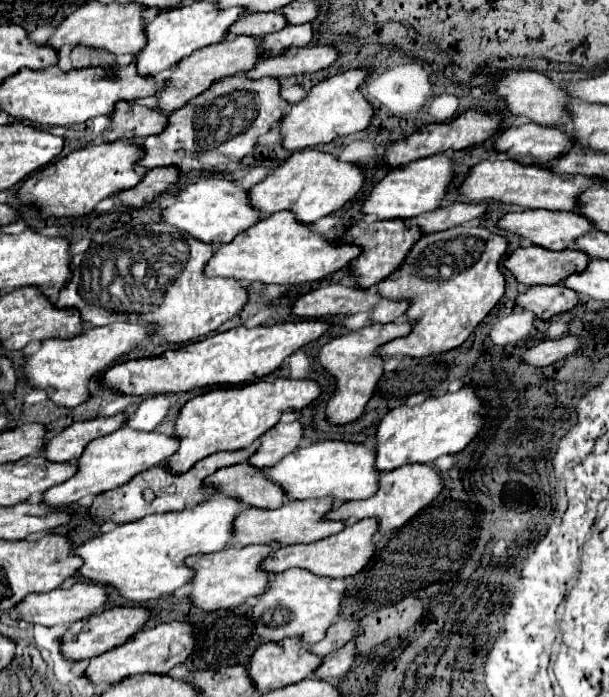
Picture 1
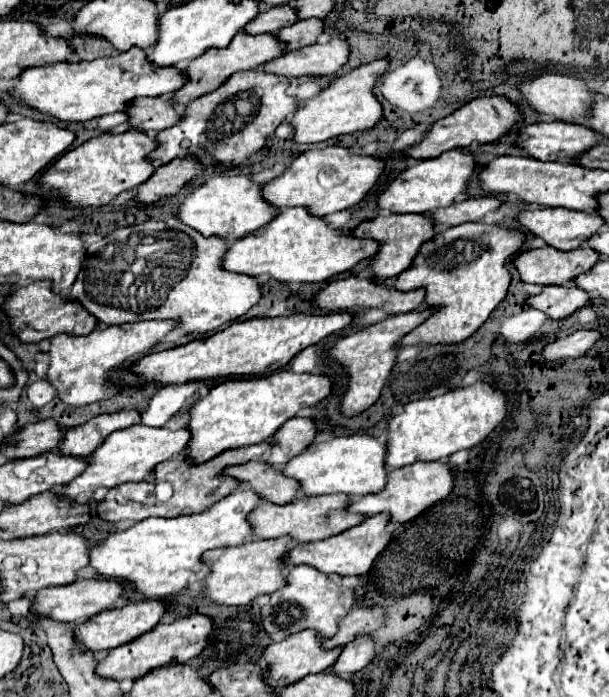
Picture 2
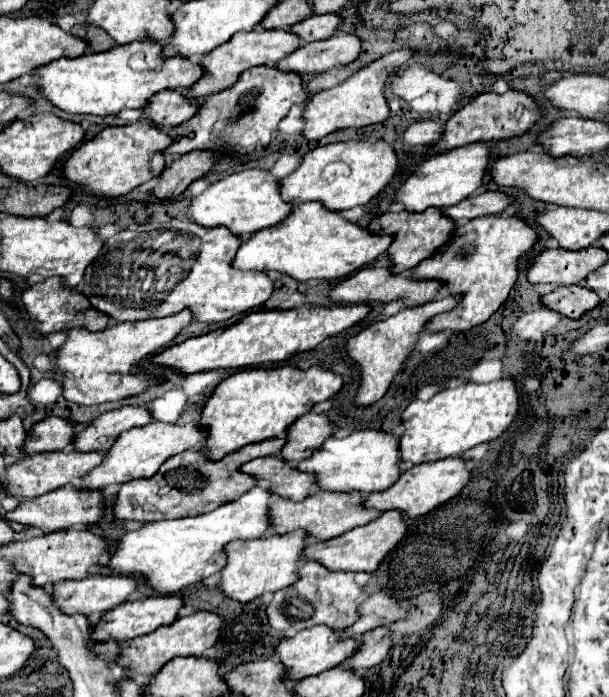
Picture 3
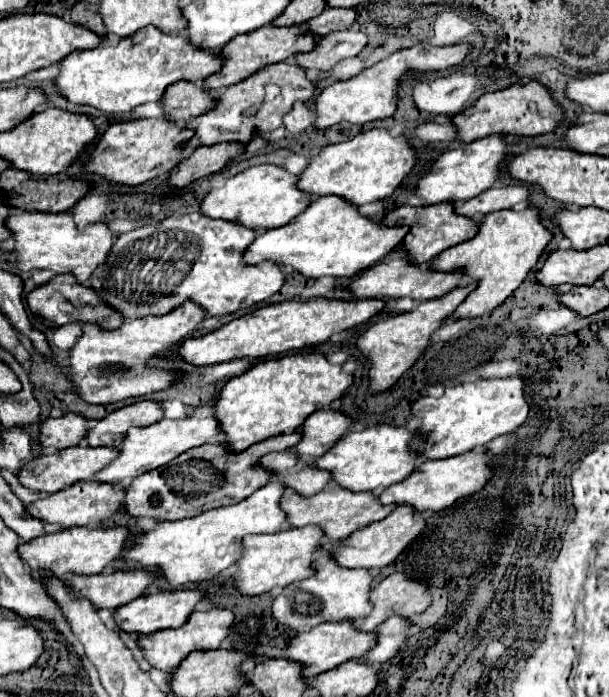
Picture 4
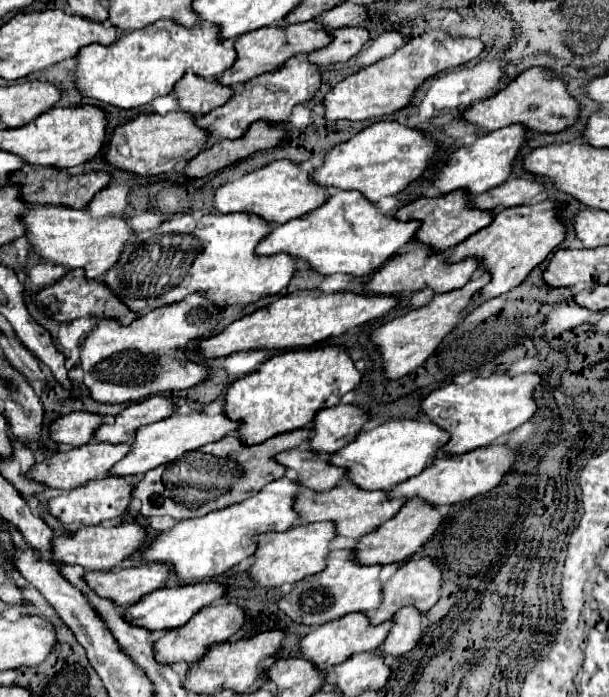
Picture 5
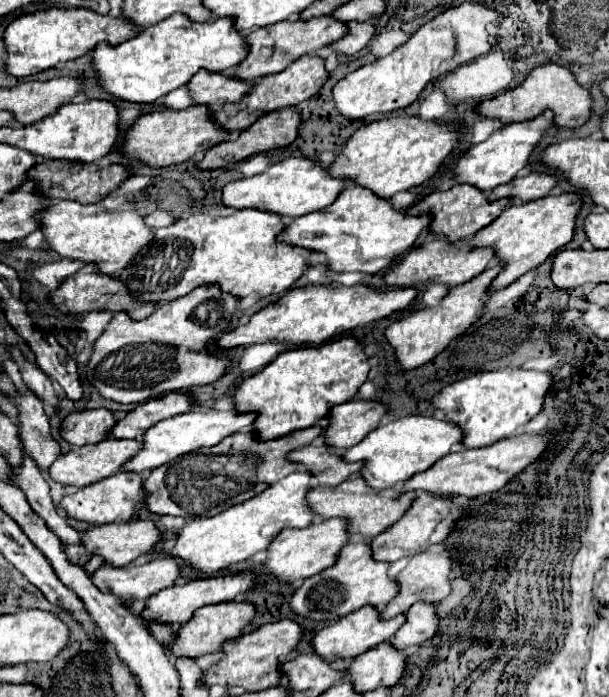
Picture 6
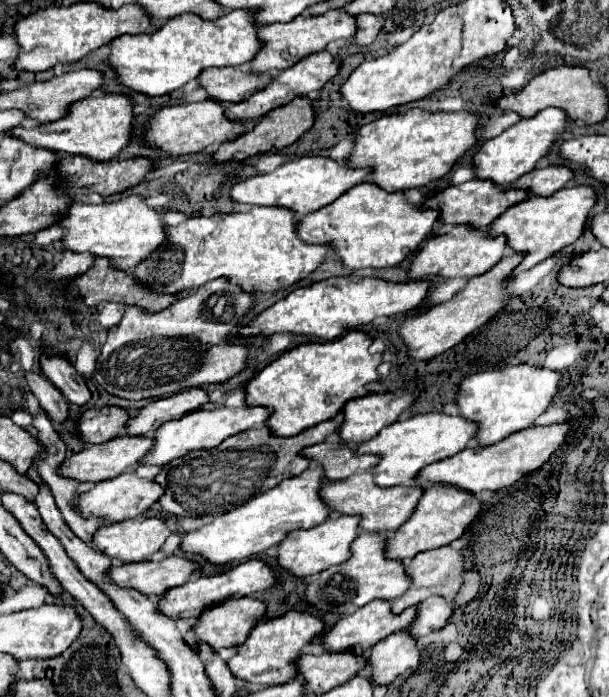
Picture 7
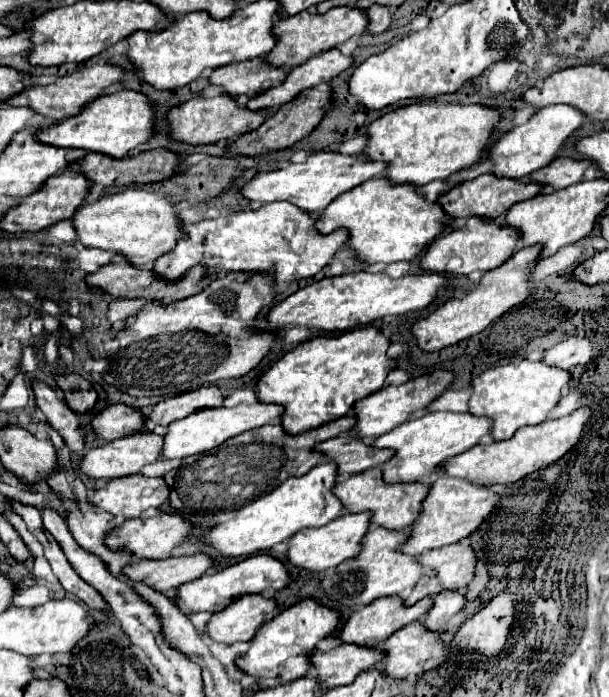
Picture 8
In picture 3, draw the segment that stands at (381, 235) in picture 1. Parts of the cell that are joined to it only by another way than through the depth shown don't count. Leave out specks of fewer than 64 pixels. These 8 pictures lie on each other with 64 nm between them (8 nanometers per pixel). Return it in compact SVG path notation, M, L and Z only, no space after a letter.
M428 208L424 212L408 212L408 210L386 212L386 214L376 216L368 226L368 230L374 234L394 234L396 236L396 240L388 248L388 254L392 260L392 272L404 272L404 270L416 268L422 260L432 256L432 252L448 244L456 228L458 226L452 224L452 220L448 220L448 216L444 216L440 208Z

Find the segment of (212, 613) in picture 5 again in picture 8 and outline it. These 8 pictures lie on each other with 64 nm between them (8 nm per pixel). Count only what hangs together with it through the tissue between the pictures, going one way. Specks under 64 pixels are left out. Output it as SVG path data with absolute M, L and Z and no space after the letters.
M246 594L232 602L222 612L214 614L206 624L206 634L224 644L250 642L256 632L278 614L278 604L274 598L264 598L260 594Z

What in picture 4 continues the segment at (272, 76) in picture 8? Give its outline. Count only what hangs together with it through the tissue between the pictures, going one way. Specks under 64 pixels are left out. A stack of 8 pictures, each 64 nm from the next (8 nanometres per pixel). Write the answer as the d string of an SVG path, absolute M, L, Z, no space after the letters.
M180 80L168 86L162 96L166 118L178 124L184 124L212 108L212 100L216 100L216 92L204 92L204 86L188 84L188 80Z

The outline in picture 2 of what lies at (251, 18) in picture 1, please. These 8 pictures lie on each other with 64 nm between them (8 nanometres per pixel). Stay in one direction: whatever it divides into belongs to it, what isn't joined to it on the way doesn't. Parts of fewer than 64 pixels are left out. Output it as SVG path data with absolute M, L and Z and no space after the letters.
M280 4L276 8L270 8L268 12L264 10L260 16L256 16L256 20L252 20L246 26L246 32L250 34L266 34L266 32L278 32L284 26L290 26L298 22L296 16L296 8L292 8L292 4Z

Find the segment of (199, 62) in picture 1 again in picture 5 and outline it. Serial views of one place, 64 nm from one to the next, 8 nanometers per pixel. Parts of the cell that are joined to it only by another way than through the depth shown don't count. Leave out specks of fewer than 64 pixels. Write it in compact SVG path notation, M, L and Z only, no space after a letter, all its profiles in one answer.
M310 20L304 24L280 24L272 28L258 28L256 32L246 32L244 36L234 40L238 58L230 70L218 76L222 84L234 86L234 84L244 84L244 80L252 80L252 76L260 76L264 72L274 72L284 64L286 60L298 56L298 54L310 54L314 50L320 50L328 44L332 38L332 32L320 24L320 20Z

